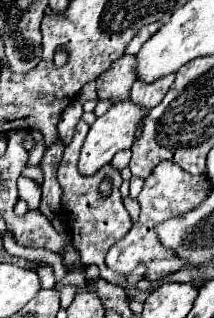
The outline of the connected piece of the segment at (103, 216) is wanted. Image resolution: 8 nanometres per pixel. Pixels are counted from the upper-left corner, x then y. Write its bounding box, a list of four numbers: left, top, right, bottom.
[58,120,150,302]

